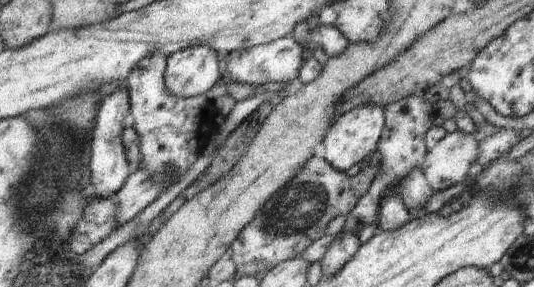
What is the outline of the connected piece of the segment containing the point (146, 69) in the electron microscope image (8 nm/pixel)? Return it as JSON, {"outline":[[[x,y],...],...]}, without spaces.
{"outline":[[[152,51],[139,60],[130,74],[126,77],[128,97],[130,101],[129,124],[137,132],[140,147],[141,168],[148,169],[153,175],[162,174],[165,167],[171,166],[174,169],[174,177],[170,180],[174,182],[180,178],[193,162],[201,154],[209,141],[214,137],[217,128],[215,127],[215,115],[217,109],[213,101],[209,100],[205,94],[190,98],[175,98],[166,91],[164,84],[164,73],[166,70],[167,56],[162,51]]]}

